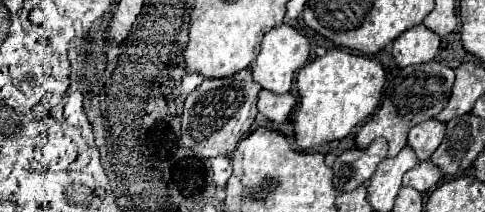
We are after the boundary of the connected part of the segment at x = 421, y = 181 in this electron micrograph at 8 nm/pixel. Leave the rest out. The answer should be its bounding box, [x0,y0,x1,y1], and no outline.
[402,160,442,192]

